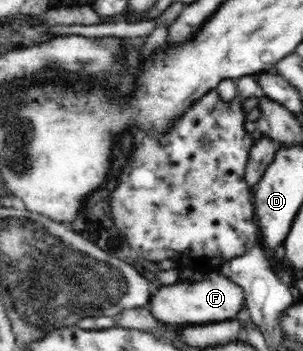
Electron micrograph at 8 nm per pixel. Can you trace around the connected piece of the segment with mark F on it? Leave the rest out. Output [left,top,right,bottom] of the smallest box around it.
[151,273,245,325]

